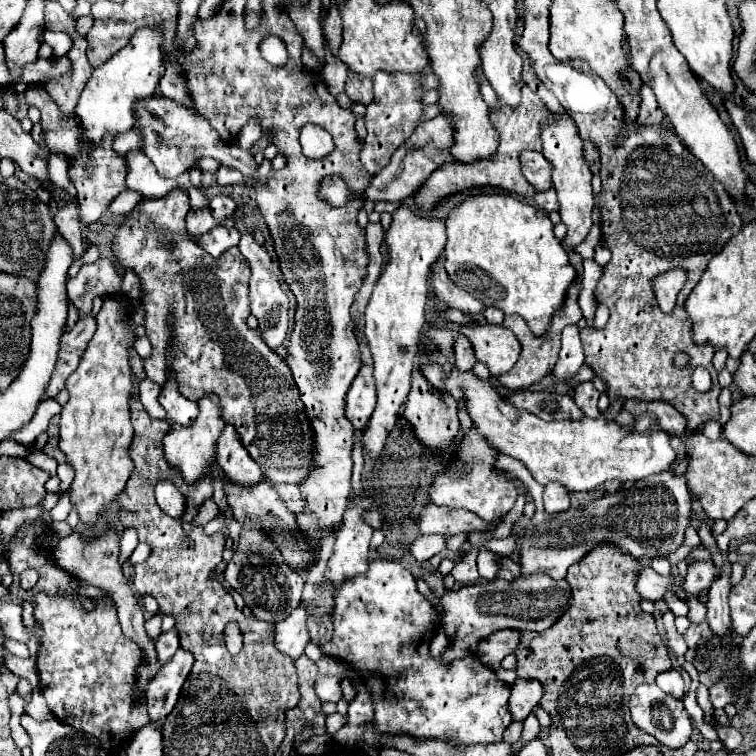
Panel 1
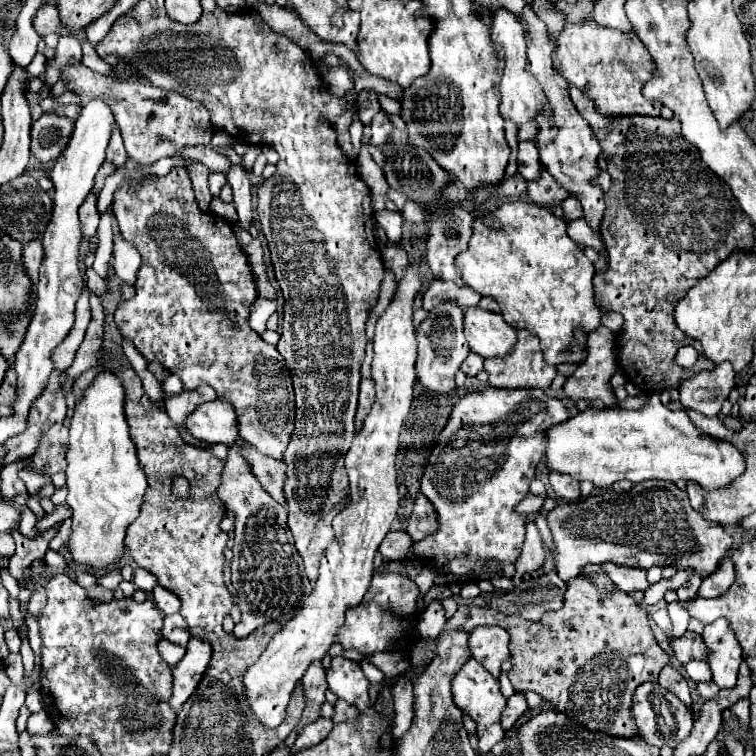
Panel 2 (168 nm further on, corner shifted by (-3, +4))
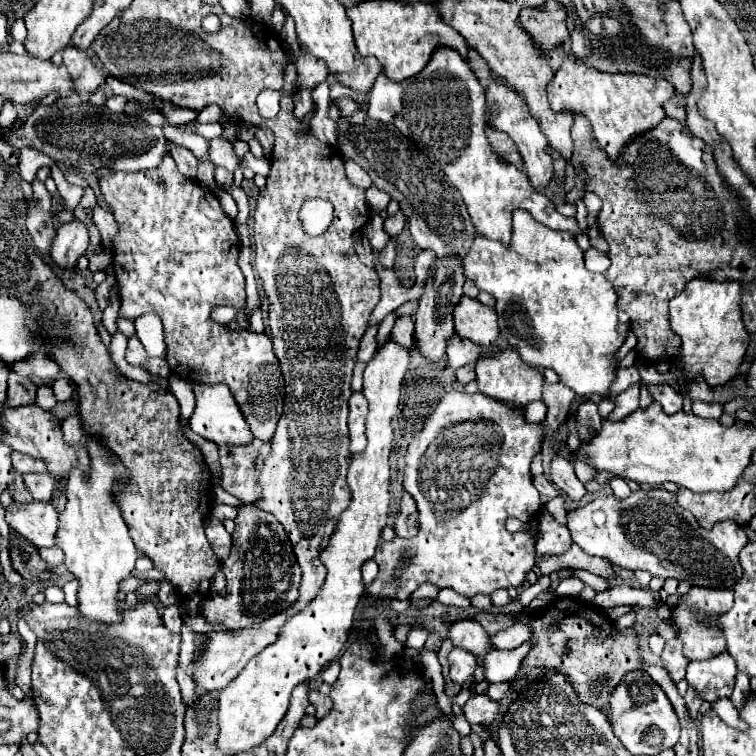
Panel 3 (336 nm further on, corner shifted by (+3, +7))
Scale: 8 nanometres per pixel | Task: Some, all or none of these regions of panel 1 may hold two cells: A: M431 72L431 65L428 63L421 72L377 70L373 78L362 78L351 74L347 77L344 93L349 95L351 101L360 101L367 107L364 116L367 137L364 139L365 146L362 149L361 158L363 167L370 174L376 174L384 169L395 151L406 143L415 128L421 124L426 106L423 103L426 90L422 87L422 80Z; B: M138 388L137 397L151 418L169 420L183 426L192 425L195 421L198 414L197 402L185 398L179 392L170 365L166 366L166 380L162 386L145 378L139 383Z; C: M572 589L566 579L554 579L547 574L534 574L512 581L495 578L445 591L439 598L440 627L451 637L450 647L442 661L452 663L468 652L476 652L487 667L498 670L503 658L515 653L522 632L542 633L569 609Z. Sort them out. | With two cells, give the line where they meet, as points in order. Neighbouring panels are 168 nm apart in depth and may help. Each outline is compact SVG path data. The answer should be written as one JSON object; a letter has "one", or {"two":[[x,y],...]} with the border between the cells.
{"A":{"two":[[372,78],[371,99],[365,104]]},"B":{"two":[[160,386],[157,399],[165,412],[166,419]]},"C":{"two":[[522,631],[515,628],[495,630],[476,645],[476,651]]}}

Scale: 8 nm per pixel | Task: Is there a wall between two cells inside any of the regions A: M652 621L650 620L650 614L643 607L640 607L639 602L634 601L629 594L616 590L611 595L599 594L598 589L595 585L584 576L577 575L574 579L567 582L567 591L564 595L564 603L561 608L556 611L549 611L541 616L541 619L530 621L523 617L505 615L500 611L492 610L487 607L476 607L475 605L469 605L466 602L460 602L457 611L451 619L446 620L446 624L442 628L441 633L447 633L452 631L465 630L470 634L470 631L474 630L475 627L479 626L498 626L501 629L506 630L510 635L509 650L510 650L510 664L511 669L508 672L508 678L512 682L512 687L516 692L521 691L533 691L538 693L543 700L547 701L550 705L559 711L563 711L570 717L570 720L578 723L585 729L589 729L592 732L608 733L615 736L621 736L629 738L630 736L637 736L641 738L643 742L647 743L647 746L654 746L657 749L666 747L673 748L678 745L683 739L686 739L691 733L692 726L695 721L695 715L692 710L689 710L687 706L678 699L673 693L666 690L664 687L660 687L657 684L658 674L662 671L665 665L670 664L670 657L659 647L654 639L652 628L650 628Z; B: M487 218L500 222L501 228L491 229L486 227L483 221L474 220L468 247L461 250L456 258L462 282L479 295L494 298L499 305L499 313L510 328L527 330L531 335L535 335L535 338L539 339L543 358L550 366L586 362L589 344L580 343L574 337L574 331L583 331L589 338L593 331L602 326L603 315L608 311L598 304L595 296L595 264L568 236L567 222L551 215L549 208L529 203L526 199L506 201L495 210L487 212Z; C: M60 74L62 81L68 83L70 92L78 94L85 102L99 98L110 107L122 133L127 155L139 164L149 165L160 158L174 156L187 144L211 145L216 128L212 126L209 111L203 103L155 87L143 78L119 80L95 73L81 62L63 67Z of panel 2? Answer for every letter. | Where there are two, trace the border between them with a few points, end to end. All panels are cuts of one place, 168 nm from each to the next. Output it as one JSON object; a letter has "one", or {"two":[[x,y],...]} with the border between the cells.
{"A":{"two":[[656,682],[642,682],[633,691],[629,712],[637,735]]},"B":"one","C":"one"}

